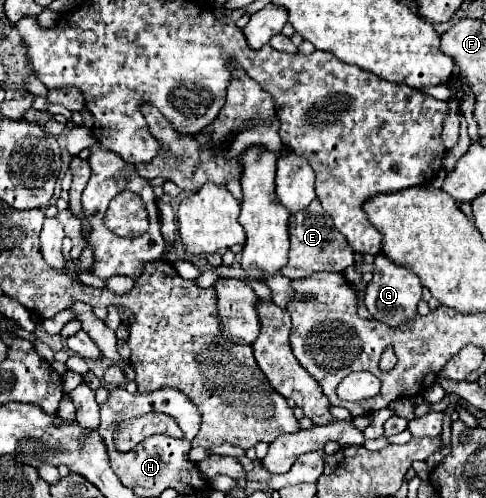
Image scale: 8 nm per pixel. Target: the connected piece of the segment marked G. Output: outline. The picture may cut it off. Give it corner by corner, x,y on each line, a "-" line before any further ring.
383,252
375,256
373,264
375,264
373,280
365,288
365,306
369,314
381,318
387,326
397,326
405,318
413,318
417,312
417,302
421,300
421,290
423,290
419,278
411,270
391,262

